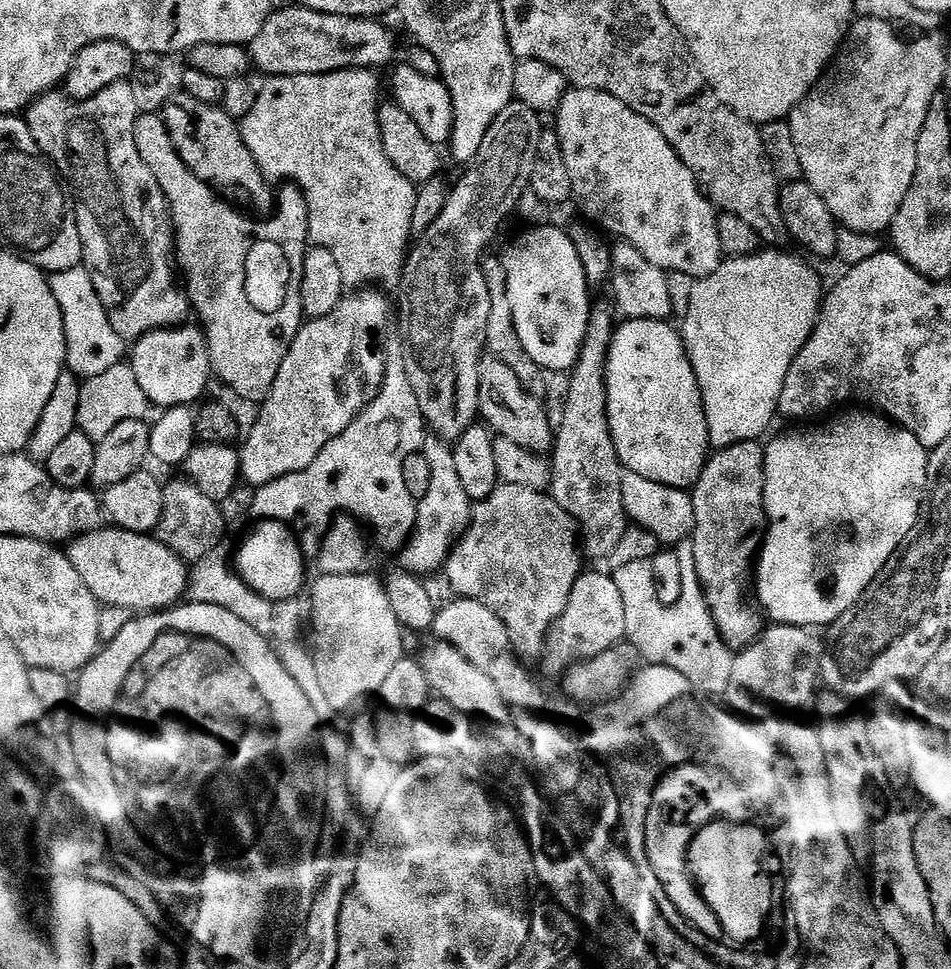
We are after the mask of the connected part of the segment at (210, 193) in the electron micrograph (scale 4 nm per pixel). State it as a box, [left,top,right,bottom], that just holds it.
[134,114,310,402]

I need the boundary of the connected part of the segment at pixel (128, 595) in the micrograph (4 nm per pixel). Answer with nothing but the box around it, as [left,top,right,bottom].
[66,526,189,614]

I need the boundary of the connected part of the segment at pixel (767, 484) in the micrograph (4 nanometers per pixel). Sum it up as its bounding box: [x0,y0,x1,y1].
[754,410,929,630]

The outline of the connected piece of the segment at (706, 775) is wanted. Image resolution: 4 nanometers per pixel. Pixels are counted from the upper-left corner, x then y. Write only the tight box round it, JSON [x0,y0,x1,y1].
[646,762,749,938]

